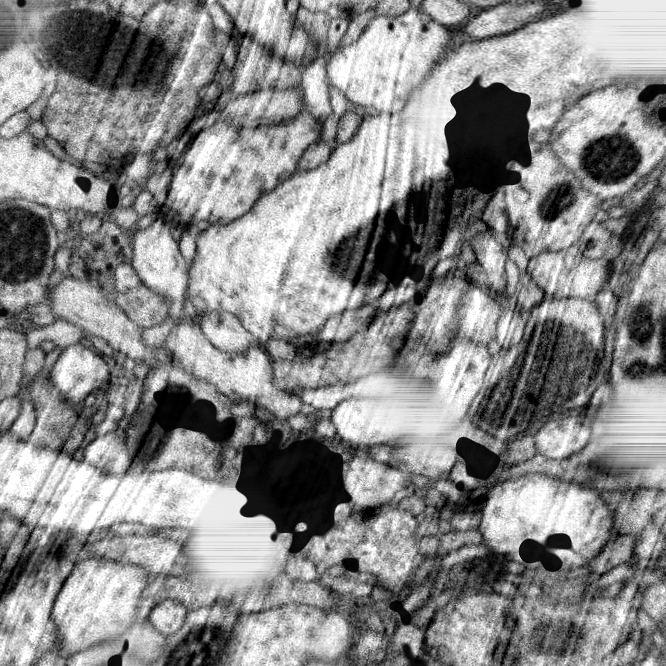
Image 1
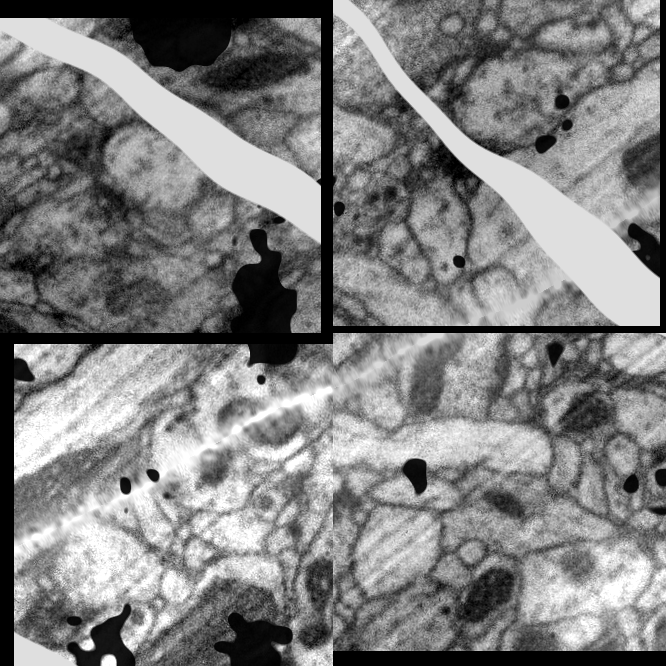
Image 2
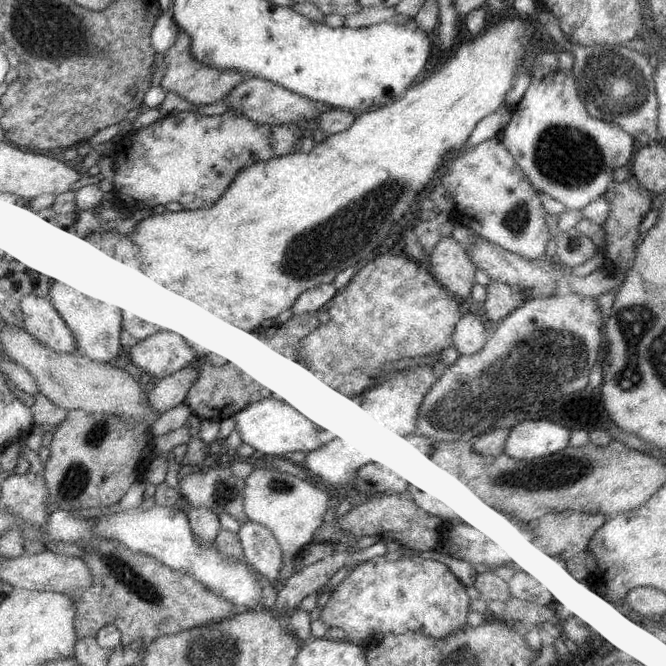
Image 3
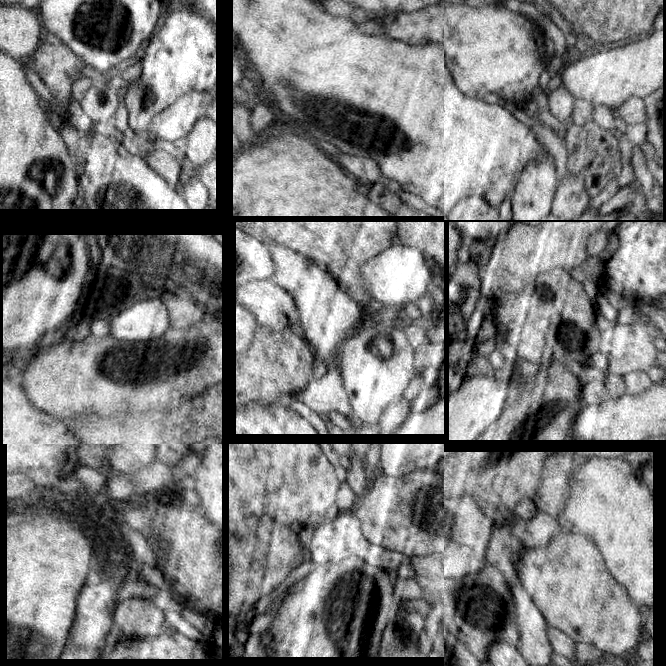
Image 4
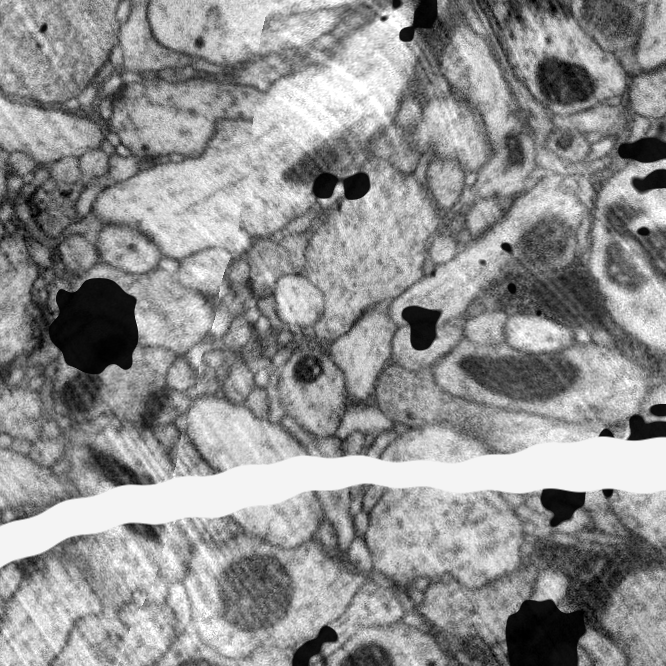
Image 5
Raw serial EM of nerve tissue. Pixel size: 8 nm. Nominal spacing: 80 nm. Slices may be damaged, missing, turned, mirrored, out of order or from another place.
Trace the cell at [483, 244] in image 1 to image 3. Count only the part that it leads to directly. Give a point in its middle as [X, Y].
[450, 263]

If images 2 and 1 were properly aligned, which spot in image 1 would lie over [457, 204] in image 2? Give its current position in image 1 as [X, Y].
[174, 257]

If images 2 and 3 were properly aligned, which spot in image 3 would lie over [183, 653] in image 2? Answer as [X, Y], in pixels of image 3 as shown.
[480, 399]

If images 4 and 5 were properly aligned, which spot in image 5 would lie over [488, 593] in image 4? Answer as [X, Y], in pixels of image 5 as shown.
[193, 665]

